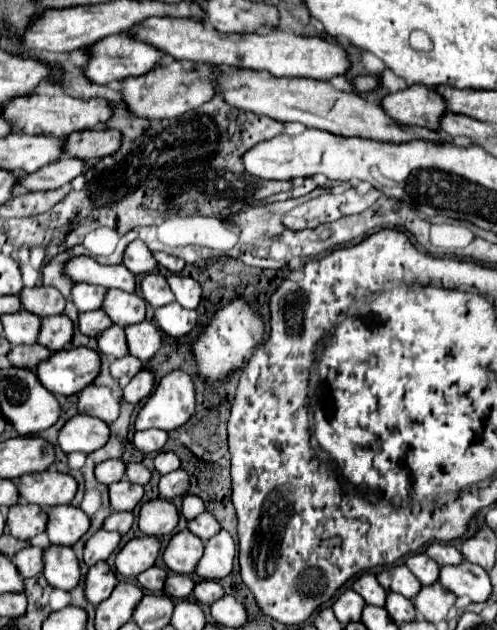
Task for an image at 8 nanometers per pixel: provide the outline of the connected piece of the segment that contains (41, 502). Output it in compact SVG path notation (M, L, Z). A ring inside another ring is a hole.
M49 468L45 472L33 472L33 476L21 476L17 480L17 490L23 502L47 508L69 504L77 492L77 482L73 476Z

